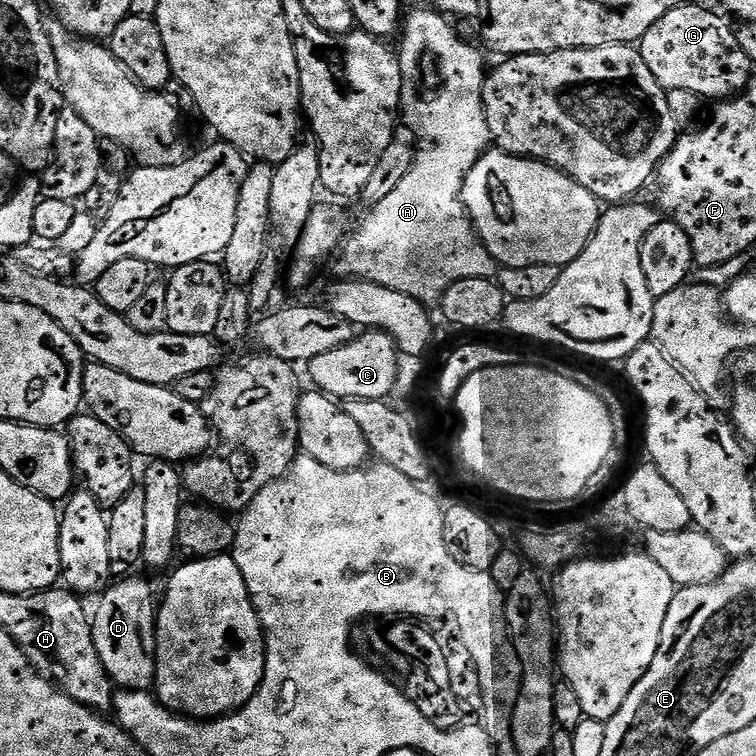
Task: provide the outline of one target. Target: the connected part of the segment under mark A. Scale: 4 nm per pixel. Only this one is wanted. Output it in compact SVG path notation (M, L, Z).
M431 6L416 8L407 13L403 21L402 35L399 37L398 55L400 69L405 77L412 78L420 72L420 63L427 56L433 56L440 67L440 89L425 100L416 100L407 105L406 124L416 135L415 156L409 173L402 182L382 202L370 208L369 216L365 218L360 229L347 237L340 256L340 276L353 280L368 280L390 290L398 290L407 296L413 296L425 306L432 306L444 295L445 290L454 282L466 278L491 277L497 271L498 265L490 253L484 248L484 243L476 235L468 212L464 208L464 199L460 196L464 189L464 180L470 170L477 164L480 157L490 148L486 110L484 109L484 68L485 53L479 47L467 44L458 33L452 29L453 21L447 15L441 14Z

